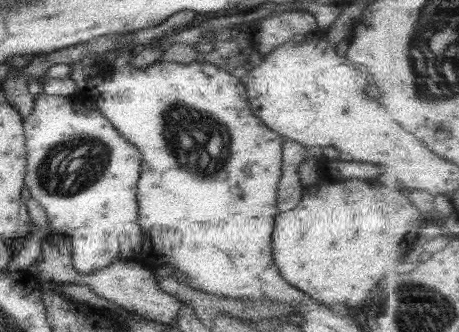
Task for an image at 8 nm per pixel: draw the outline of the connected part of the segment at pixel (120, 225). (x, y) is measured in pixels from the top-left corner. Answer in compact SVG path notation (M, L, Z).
M42 92L33 97L32 113L22 120L28 160L24 184L30 196L45 210L50 231L70 237L72 266L80 274L98 272L120 260L133 260L133 250L141 244L136 200L140 152L128 144L100 112L86 109L73 97L49 96Z

